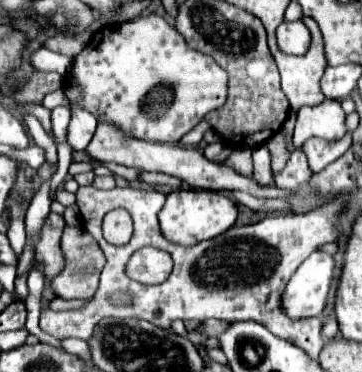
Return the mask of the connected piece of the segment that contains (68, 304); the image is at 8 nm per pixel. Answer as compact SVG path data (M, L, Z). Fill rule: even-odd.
M55 298L49 303L49 308L54 311L66 311L83 307L88 301L71 299L65 300L62 298Z

